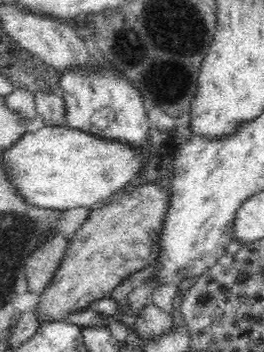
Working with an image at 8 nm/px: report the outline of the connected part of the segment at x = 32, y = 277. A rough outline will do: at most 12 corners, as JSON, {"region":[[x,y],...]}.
{"region":[[56,230],[30,254],[28,291],[47,288],[69,242]]}

